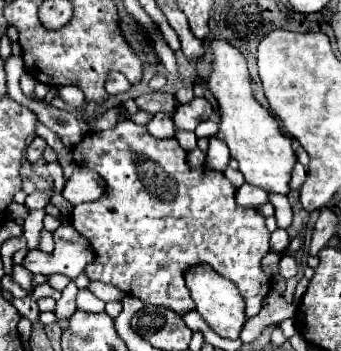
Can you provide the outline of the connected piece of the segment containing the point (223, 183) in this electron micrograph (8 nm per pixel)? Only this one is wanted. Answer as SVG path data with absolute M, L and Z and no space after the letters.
M124 116L110 130L86 134L72 148L72 156L78 166L96 170L106 180L106 194L96 202L74 206L70 216L74 228L90 242L96 254L94 262L84 270L88 278L112 284L122 292L140 298L144 304L166 306L184 314L194 308L184 284L184 270L192 264L210 264L220 276L238 286L248 318L260 312L262 300L272 288L270 278L260 266L260 260L270 252L270 232L264 226L264 216L256 214L254 208L242 208L236 204L236 188L222 172L208 166L190 170L186 166L186 150L176 138L158 140L150 136L144 126L138 126Z

